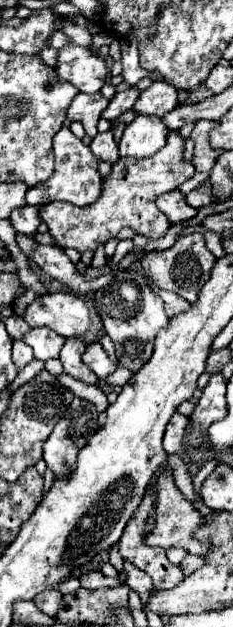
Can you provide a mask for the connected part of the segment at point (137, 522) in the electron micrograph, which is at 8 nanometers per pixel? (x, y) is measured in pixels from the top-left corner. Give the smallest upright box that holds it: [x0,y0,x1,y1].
[118,487,184,589]

